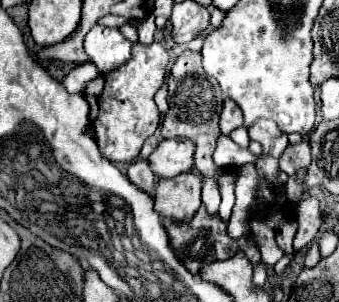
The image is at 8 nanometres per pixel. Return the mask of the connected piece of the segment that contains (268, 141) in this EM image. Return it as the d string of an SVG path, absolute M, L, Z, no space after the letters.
M269 119L255 121L251 127L247 127L247 131L253 141L259 141L263 145L265 155L279 157L283 153L283 149L289 145L287 135Z

